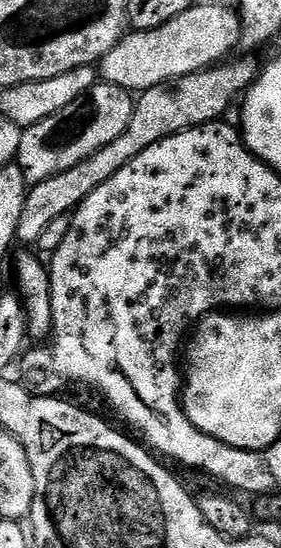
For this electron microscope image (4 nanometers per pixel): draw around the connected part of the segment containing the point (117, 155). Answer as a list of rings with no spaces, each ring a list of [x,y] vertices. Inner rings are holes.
[[[240,55],[237,61],[229,60],[219,67],[201,69],[199,73],[191,73],[143,90],[135,98],[136,106],[130,119],[130,127],[126,127],[126,131],[122,131],[122,135],[118,135],[114,143],[106,143],[106,147],[94,151],[77,166],[62,171],[53,178],[43,179],[29,188],[26,203],[22,203],[22,215],[18,218],[17,242],[24,247],[35,246],[42,231],[46,231],[46,227],[50,227],[54,219],[62,219],[75,213],[85,199],[94,195],[98,187],[102,187],[102,183],[114,179],[114,175],[118,175],[118,171],[122,171],[122,167],[126,167],[130,159],[138,159],[138,155],[142,155],[146,147],[154,147],[154,143],[187,129],[221,120],[225,116],[223,113],[236,100],[237,104],[259,77],[262,65],[256,59],[252,55]]]

